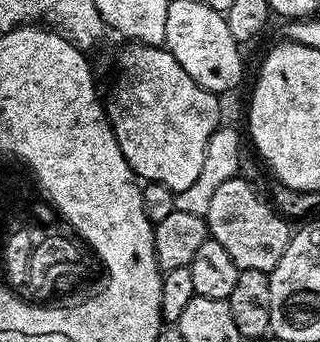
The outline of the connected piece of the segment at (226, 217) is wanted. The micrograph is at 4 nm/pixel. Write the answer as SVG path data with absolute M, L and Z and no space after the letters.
M237 175L226 179L226 183L222 183L222 187L218 187L218 191L214 191L214 196L210 199L210 211L206 214L208 232L211 240L222 243L222 247L226 247L226 251L230 251L230 259L234 259L234 263L239 269L262 271L269 274L278 263L278 259L282 259L288 246L289 222L281 217L265 198L264 202L256 194L256 189L250 182L243 181L242 178L243 176Z

